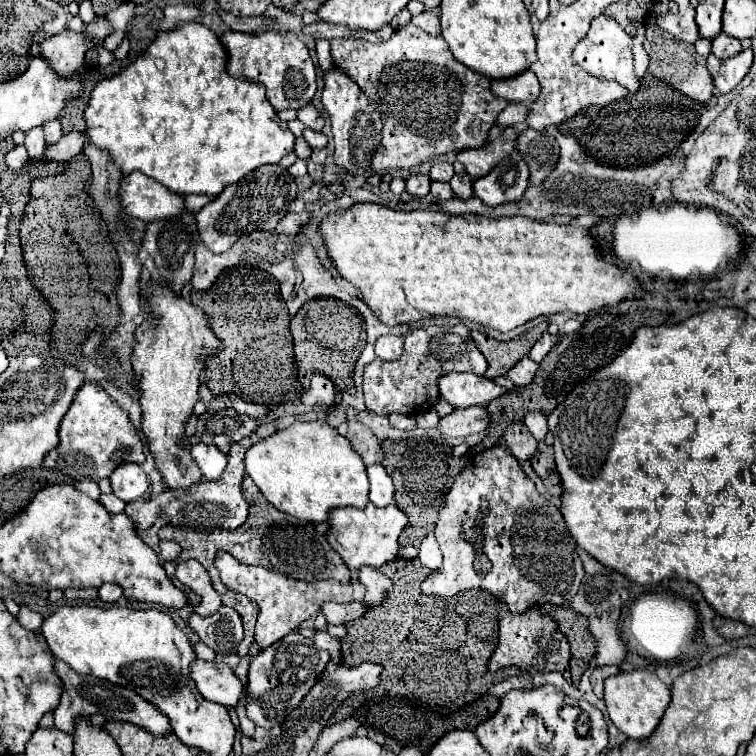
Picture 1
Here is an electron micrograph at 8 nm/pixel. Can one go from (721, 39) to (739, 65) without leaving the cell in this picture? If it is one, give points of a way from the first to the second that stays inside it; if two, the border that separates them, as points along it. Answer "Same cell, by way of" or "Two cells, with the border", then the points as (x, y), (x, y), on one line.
Two cells, with the border (711, 53), (714, 54), (714, 56), (717, 56), (719, 59), (730, 59), (731, 57), (737, 56), (744, 49), (745, 46)

